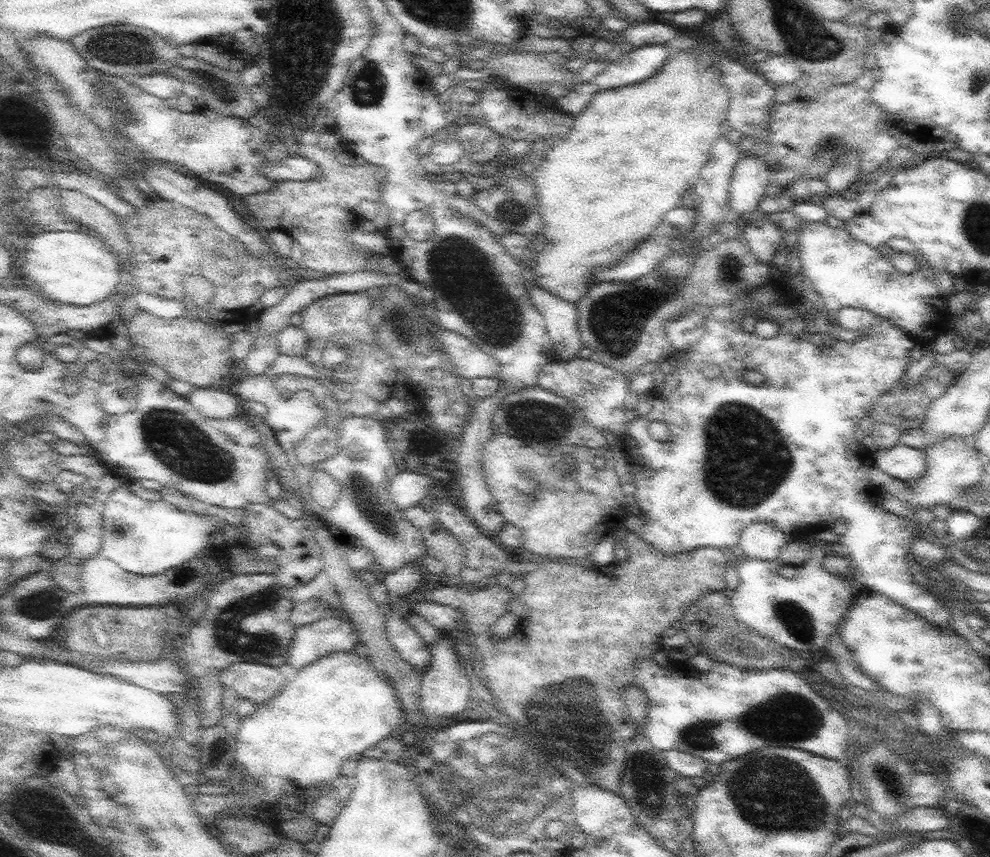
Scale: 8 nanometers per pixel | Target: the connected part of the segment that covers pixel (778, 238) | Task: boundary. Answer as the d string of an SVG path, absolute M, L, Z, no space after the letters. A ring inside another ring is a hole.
M760 210L752 212L749 216L750 222L745 228L744 238L748 240L748 246L758 256L758 260L770 265L776 250L784 245L783 238L786 233Z

